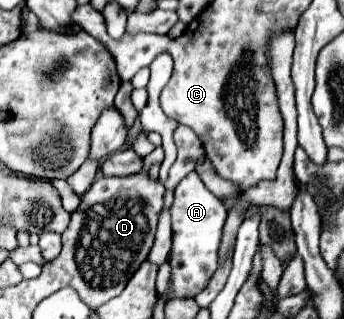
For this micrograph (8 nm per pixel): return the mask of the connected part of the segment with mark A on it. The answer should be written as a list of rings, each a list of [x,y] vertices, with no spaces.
[[[191,171],[175,187],[175,199],[171,205],[171,225],[173,225],[173,257],[171,263],[171,295],[173,297],[195,297],[205,289],[205,283],[213,277],[217,269],[217,249],[221,241],[221,229],[227,219],[227,209],[221,199],[217,199],[201,181],[201,177]]]

